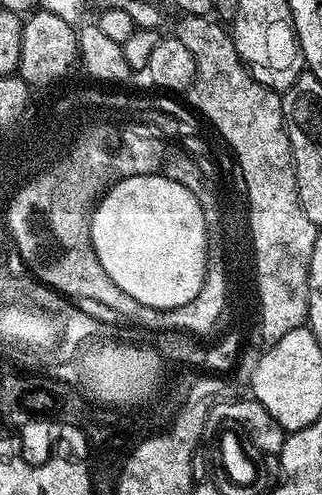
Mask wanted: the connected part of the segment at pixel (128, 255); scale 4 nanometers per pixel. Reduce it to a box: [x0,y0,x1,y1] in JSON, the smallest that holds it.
[92,175,208,308]

